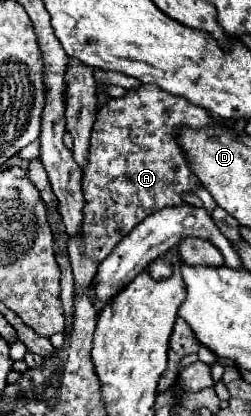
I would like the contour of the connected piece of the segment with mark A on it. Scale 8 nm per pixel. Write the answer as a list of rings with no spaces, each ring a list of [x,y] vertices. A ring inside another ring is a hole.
[[[139,86],[135,90],[129,90],[123,98],[115,98],[107,102],[99,112],[97,120],[93,124],[91,132],[91,148],[89,148],[89,160],[83,168],[83,196],[85,196],[85,208],[83,208],[83,238],[73,240],[69,238],[69,262],[75,276],[75,292],[85,290],[95,272],[97,264],[105,260],[113,248],[129,234],[141,220],[151,216],[157,210],[163,210],[167,206],[181,206],[183,194],[195,192],[201,182],[189,168],[187,154],[183,154],[183,148],[179,146],[179,130],[181,128],[209,128],[217,126],[217,120],[207,114],[207,110],[201,110],[199,106],[193,106],[191,102],[185,102],[185,98],[177,98],[173,94],[165,94],[159,86]]]

